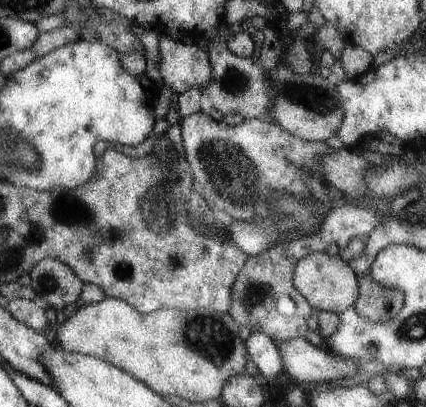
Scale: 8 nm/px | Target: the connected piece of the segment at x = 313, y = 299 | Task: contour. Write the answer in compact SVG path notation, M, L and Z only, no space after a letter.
M312 252L298 260L293 271L294 287L306 298L314 311L334 311L340 314L354 308L359 294L359 279L348 262L338 254Z

